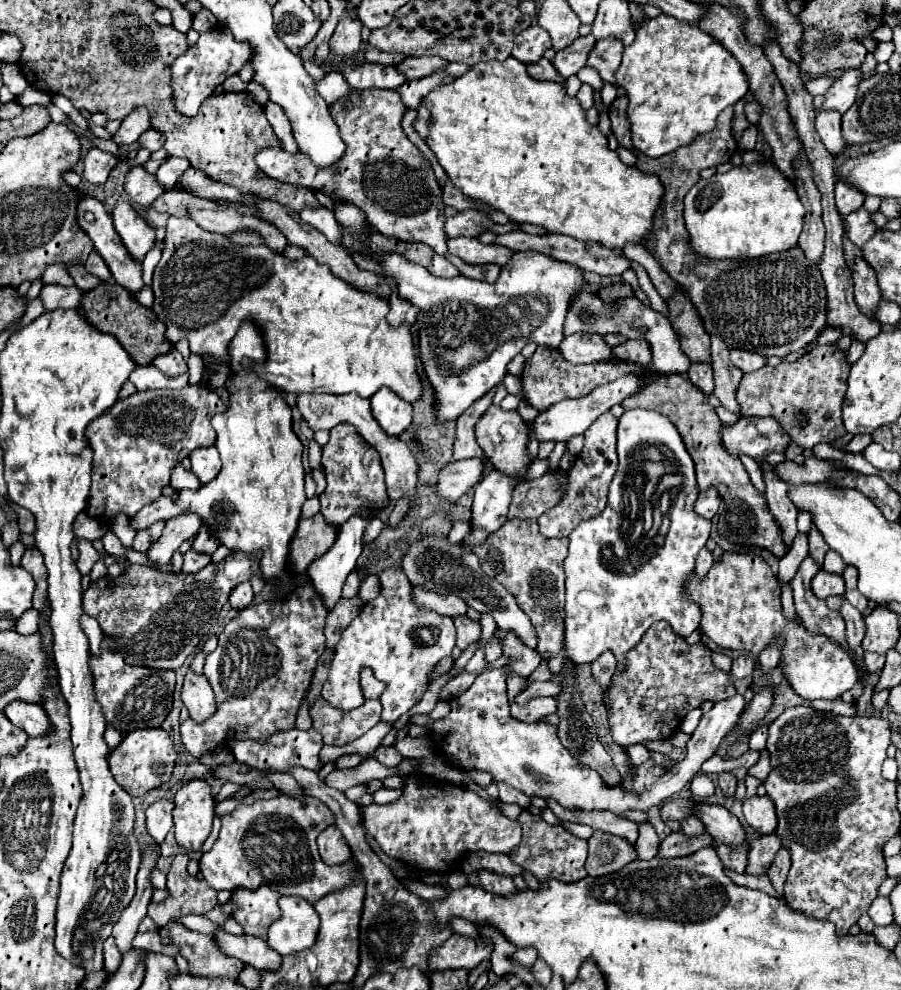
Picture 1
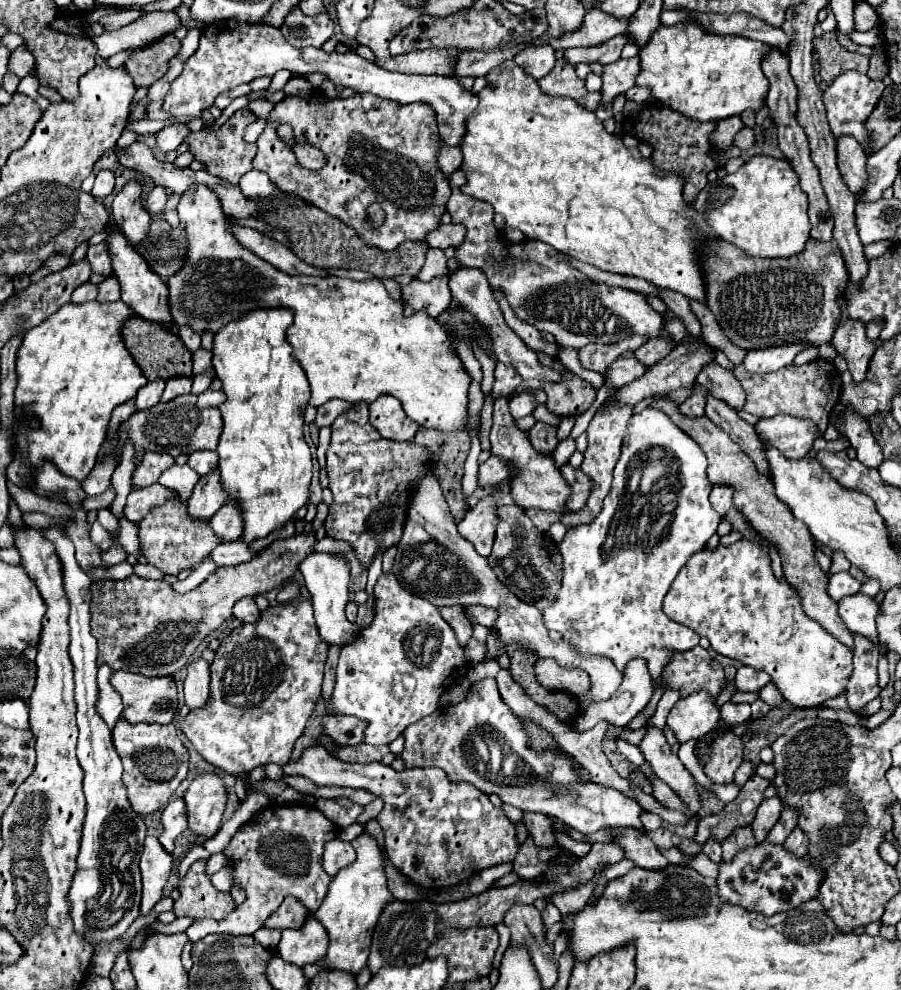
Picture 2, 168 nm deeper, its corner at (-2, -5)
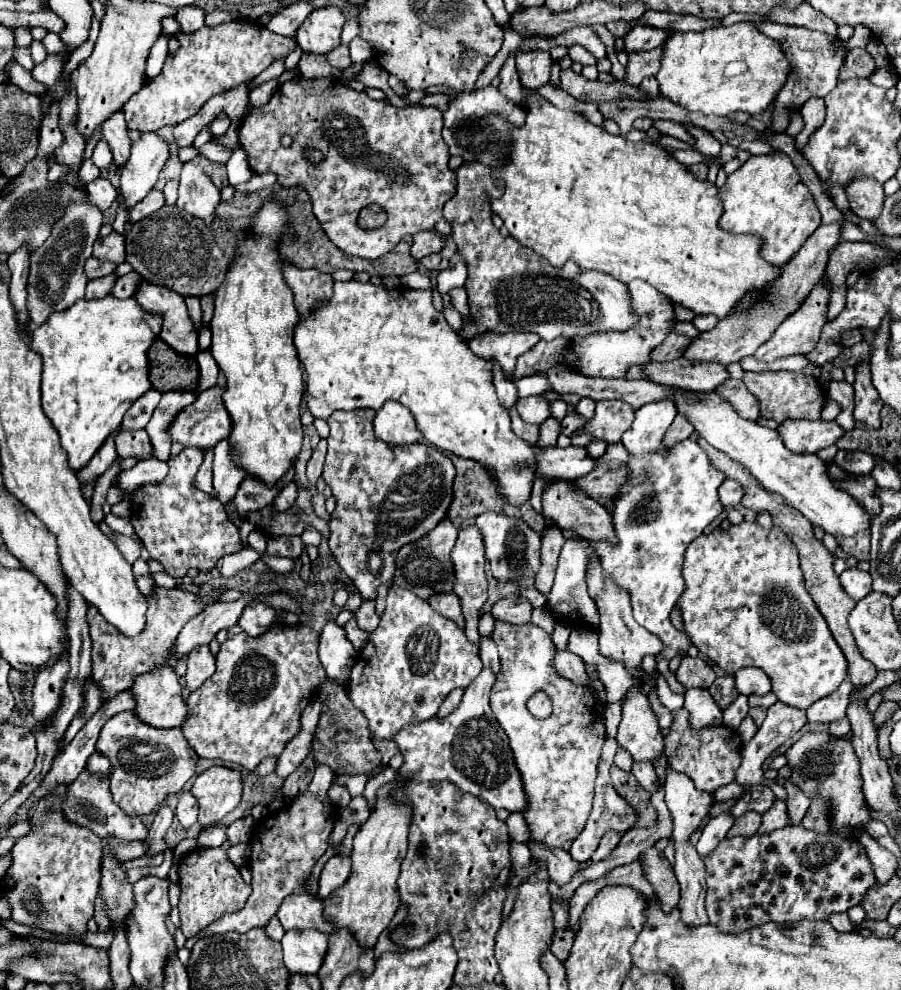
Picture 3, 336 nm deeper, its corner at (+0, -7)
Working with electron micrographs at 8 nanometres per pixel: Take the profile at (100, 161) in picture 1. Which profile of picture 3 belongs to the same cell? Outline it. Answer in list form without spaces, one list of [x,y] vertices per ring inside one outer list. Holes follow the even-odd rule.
[[[97,178],[95,182],[87,184],[87,194],[89,194],[91,202],[93,202],[97,208],[107,210],[107,208],[113,204],[113,200],[117,198],[119,192],[111,186],[111,182],[109,182],[107,178]]]

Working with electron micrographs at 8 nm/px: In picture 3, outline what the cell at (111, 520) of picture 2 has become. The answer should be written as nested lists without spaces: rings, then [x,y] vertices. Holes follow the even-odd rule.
[[[113,532],[113,542],[115,542],[115,546],[121,550],[123,558],[125,558],[129,564],[133,564],[133,562],[139,558],[139,544],[137,544],[137,540]]]

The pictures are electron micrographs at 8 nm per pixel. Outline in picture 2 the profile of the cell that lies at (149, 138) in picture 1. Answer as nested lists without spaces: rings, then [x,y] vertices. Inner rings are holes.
[[[173,124],[165,130],[161,130],[157,134],[157,146],[163,150],[163,152],[171,152],[171,150],[177,150],[185,138],[191,134],[191,130],[185,126],[185,124]]]

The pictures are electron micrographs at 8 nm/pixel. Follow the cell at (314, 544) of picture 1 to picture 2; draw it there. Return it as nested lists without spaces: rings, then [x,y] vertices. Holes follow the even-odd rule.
[[[295,534],[287,540],[277,540],[269,548],[265,548],[257,558],[251,562],[225,568],[221,566],[215,574],[211,574],[199,588],[177,594],[171,584],[165,580],[145,580],[139,576],[131,576],[127,580],[101,580],[91,584],[91,628],[93,636],[99,644],[99,664],[107,664],[113,672],[127,670],[137,672],[143,676],[171,676],[177,670],[181,670],[195,648],[201,644],[201,640],[215,630],[221,622],[233,616],[233,604],[245,596],[257,596],[265,594],[273,588],[283,586],[285,580],[291,580],[297,572],[297,564],[313,552],[315,546],[315,534]]]

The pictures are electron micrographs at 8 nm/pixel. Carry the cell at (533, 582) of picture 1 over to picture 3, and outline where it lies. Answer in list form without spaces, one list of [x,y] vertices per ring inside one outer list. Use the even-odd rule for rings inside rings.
[[[485,512],[477,518],[477,526],[485,538],[485,556],[491,568],[491,574],[499,582],[511,582],[517,586],[519,594],[531,602],[531,606],[545,606],[547,598],[535,588],[535,576],[539,572],[539,534],[525,524],[521,518]]]

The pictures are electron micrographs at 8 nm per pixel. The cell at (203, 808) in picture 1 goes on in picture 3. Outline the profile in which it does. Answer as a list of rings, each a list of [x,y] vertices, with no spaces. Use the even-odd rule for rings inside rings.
[[[213,766],[197,776],[191,794],[199,804],[199,824],[203,828],[219,824],[241,802],[241,774],[225,766]]]

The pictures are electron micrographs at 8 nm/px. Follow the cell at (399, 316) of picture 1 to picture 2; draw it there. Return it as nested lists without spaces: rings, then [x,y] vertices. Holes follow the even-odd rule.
[[[437,276],[431,282],[413,280],[403,288],[403,300],[405,300],[405,314],[427,310],[429,316],[437,318],[443,314],[451,304],[451,292],[449,292],[449,276]]]

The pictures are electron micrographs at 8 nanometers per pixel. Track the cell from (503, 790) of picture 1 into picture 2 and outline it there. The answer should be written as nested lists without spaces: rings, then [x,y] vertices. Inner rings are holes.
[[[525,812],[525,826],[529,830],[529,836],[533,838],[533,842],[541,848],[551,848],[551,846],[557,846],[559,842],[555,840],[553,836],[553,830],[551,830],[551,822],[547,820],[547,816],[543,814],[531,814],[531,812]]]

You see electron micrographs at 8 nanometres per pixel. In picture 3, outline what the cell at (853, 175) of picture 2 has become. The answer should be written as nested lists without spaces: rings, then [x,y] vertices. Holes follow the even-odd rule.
[[[861,176],[845,186],[845,194],[849,200],[851,210],[865,220],[873,220],[879,216],[879,210],[883,208],[883,184],[879,184],[871,176]]]

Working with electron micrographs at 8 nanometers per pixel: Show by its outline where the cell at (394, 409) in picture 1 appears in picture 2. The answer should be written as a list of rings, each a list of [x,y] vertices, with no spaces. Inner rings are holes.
[[[393,396],[377,398],[373,404],[369,404],[369,410],[371,410],[371,424],[383,438],[395,442],[411,442],[415,432],[419,430],[419,424],[405,416],[401,402]]]

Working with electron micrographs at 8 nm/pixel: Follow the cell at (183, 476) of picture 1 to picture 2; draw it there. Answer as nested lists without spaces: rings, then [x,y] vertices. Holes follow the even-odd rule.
[[[147,452],[141,458],[141,464],[133,472],[133,490],[147,488],[147,486],[155,484],[155,480],[159,478],[159,474],[165,468],[169,468],[173,462],[175,460],[169,454],[163,454],[163,452]]]

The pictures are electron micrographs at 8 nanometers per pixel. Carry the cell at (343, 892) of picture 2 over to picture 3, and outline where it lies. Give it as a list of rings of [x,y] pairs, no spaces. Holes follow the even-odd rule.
[[[397,776],[395,782],[379,788],[375,810],[371,812],[369,820],[361,824],[359,832],[353,838],[351,876],[347,878],[343,886],[333,890],[323,900],[323,906],[325,906],[323,918],[327,918],[327,922],[335,926],[335,932],[347,928],[363,950],[369,950],[375,946],[379,934],[391,924],[393,914],[401,904],[395,882],[399,876],[399,864],[407,850],[407,826],[409,826],[411,810],[399,802],[389,800],[389,792],[393,784],[399,784],[399,782],[403,782],[403,778]]]

